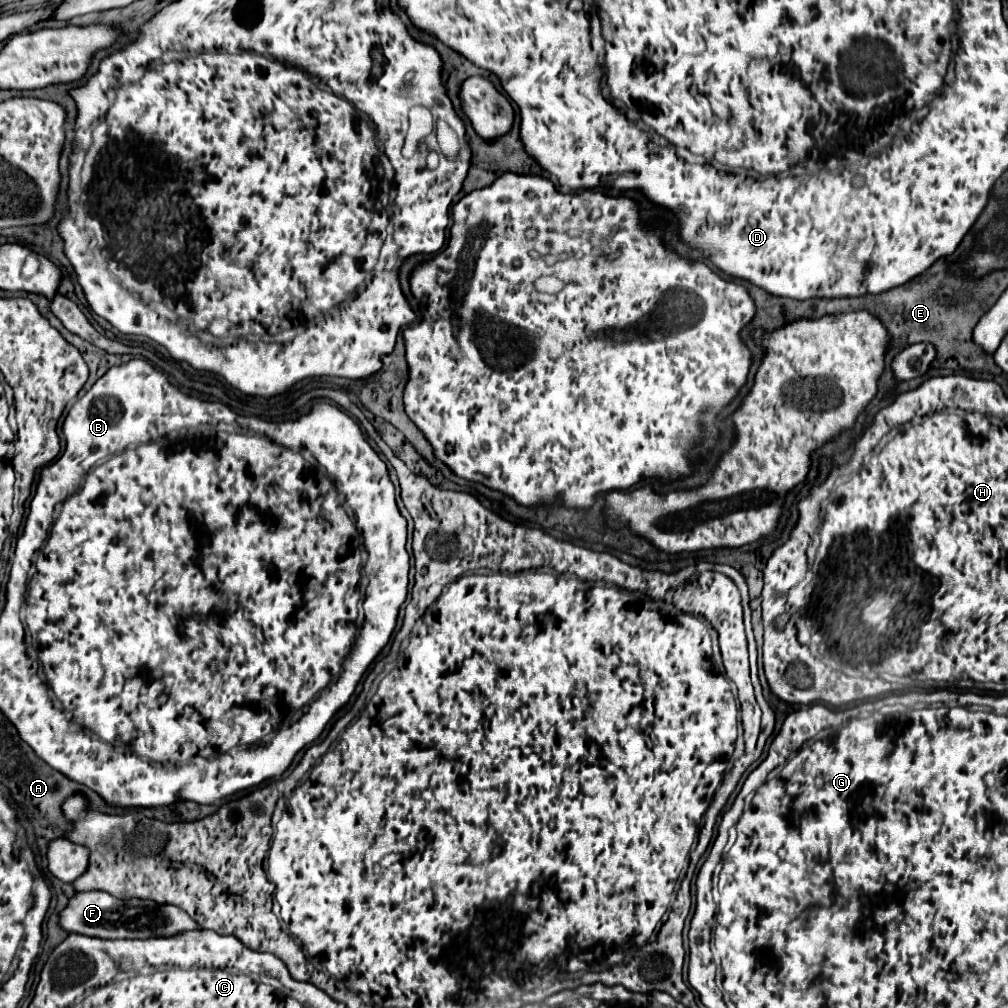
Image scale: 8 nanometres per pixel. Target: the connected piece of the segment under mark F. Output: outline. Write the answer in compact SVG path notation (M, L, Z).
M78 892L66 910L60 912L60 924L68 932L96 936L96 938L162 938L176 936L190 930L202 930L182 908L160 906L152 900L120 900L106 892Z

